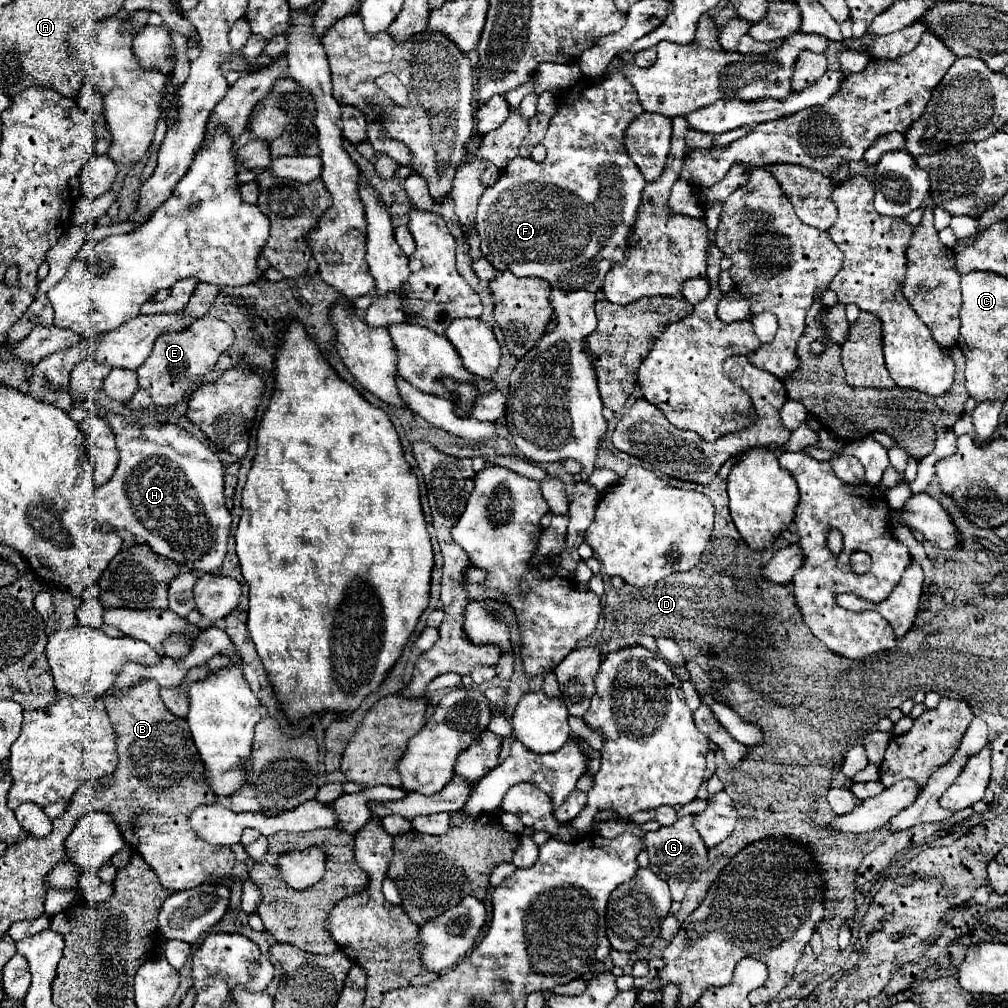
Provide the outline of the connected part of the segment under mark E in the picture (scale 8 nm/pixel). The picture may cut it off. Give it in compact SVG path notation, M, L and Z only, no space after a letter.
M202 317L192 323L190 331L182 333L162 333L154 341L150 357L142 363L142 367L136 369L138 373L138 391L130 399L130 407L134 411L162 405L172 407L178 401L184 399L184 395L190 393L196 379L210 373L218 357L234 343L234 331L230 327L216 319L216 317Z

